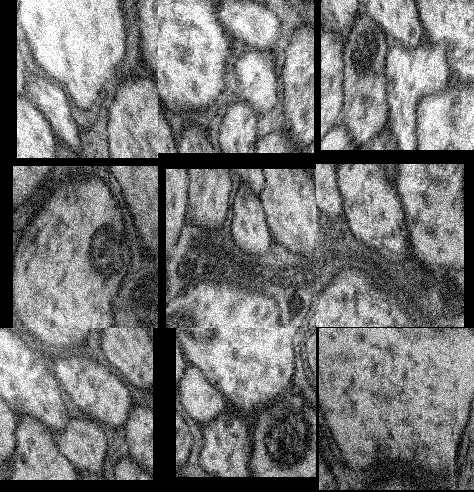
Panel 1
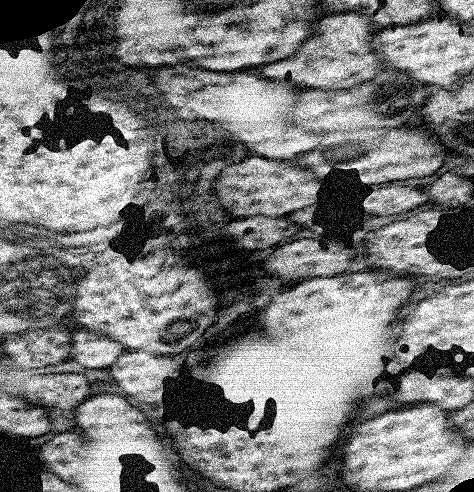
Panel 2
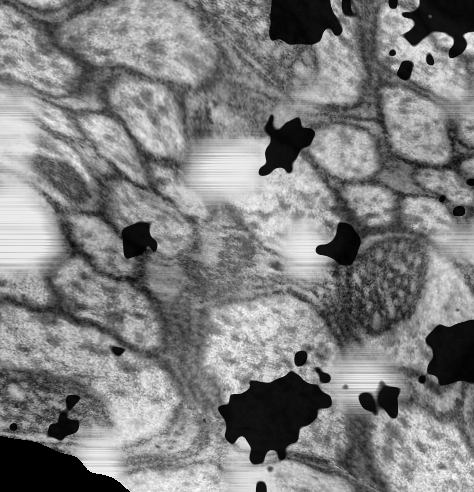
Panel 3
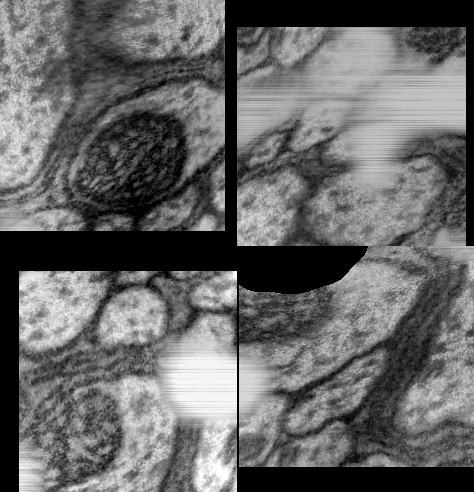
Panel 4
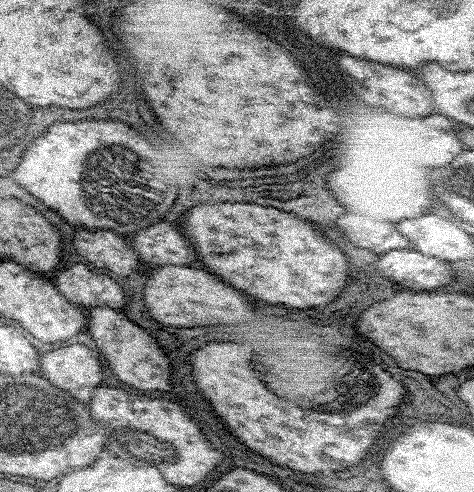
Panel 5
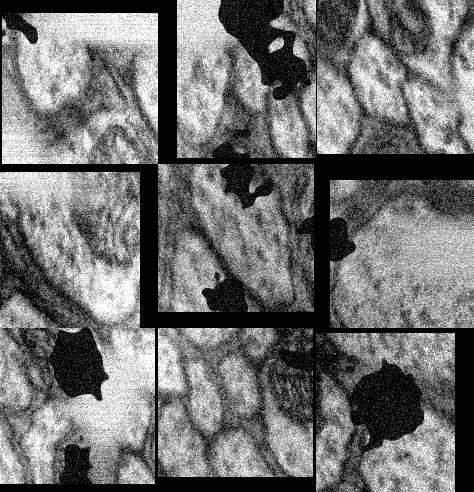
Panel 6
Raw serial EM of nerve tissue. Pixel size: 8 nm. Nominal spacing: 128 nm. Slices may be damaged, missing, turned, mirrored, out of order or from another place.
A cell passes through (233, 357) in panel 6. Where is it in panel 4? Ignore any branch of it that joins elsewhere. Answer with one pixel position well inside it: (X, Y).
(166, 215)

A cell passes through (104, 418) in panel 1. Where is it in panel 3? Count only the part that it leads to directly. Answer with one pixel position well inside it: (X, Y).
(418, 123)

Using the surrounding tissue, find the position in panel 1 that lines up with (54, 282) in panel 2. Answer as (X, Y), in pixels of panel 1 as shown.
(289, 393)

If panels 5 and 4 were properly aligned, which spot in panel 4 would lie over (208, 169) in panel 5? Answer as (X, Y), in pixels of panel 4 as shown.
(25, 190)

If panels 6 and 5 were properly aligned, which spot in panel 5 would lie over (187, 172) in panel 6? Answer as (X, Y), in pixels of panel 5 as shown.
(329, 310)

